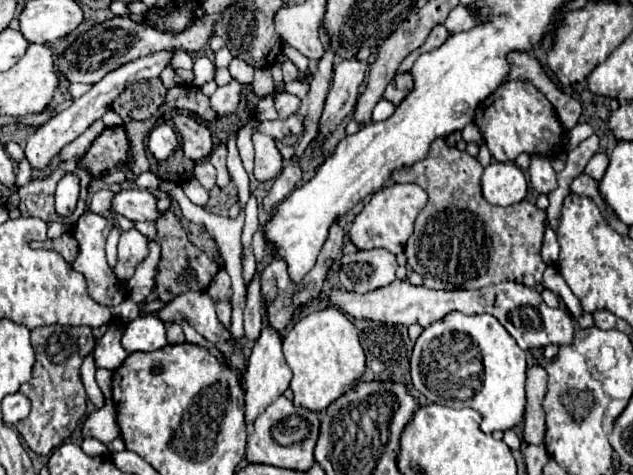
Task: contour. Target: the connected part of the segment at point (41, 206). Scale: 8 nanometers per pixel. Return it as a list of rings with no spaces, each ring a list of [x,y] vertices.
[[[70,160],[70,162],[60,162],[60,166],[46,178],[34,178],[30,180],[26,186],[18,188],[20,194],[20,212],[22,217],[34,217],[44,220],[44,222],[62,222],[64,218],[56,214],[54,210],[54,190],[56,184],[62,176],[66,176],[68,172],[78,174],[78,178],[82,180],[82,188],[80,188],[80,200],[78,206],[74,210],[74,214],[68,218],[68,224],[74,224],[78,220],[78,216],[86,210],[86,188],[92,180],[92,176],[86,170],[78,168],[78,160]]]

